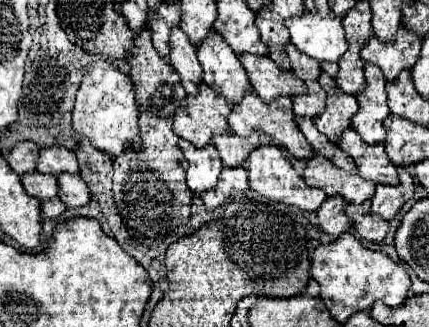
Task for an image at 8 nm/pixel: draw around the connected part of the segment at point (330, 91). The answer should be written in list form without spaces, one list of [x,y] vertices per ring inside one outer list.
[[[322,74],[320,76],[320,86],[326,90],[328,100],[326,100],[326,110],[314,118],[318,130],[330,140],[330,142],[338,142],[342,132],[352,128],[352,116],[358,112],[358,102],[354,96],[342,92],[342,88],[338,88],[336,80]]]

